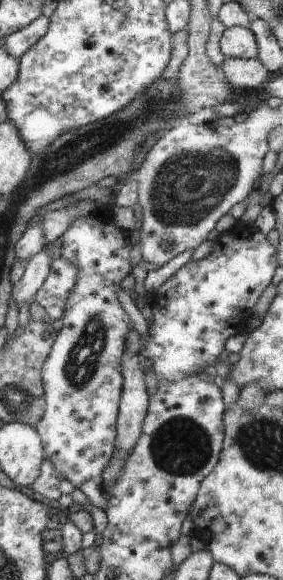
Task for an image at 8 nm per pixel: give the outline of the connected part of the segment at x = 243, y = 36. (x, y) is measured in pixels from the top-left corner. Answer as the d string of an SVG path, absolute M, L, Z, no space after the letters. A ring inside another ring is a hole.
M246 27L225 28L219 45L224 57L255 59L258 55L256 39Z

